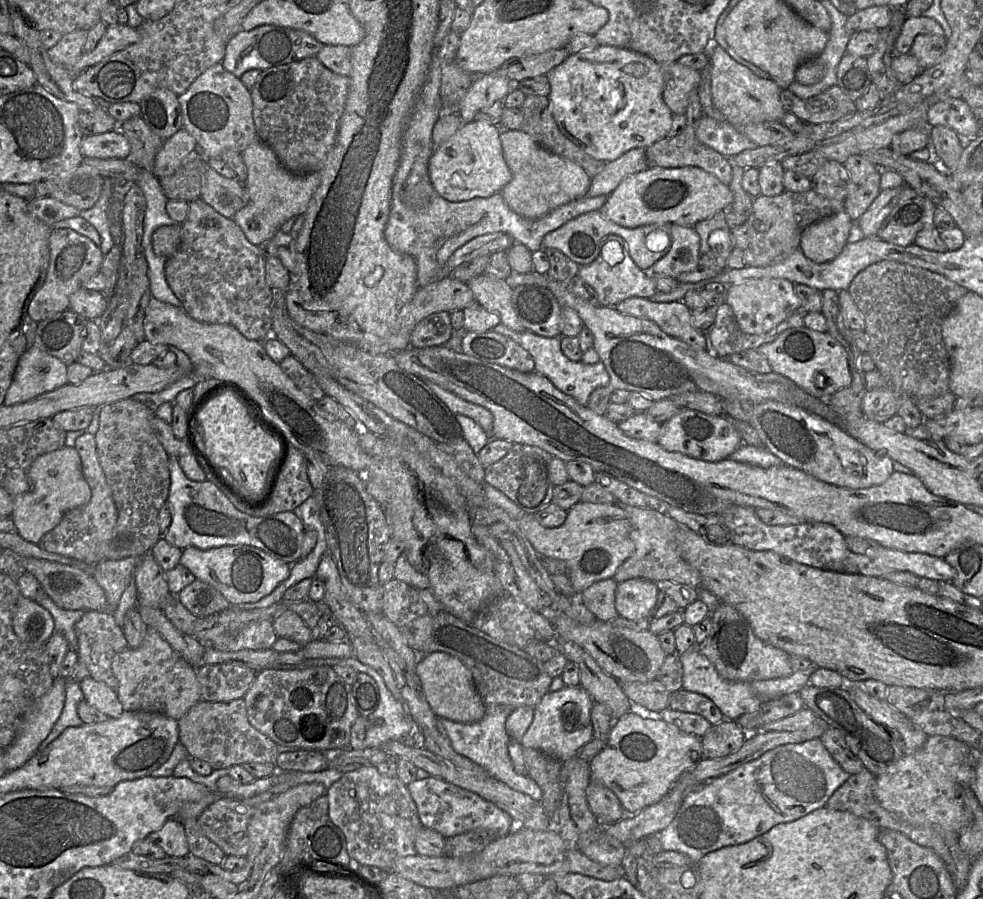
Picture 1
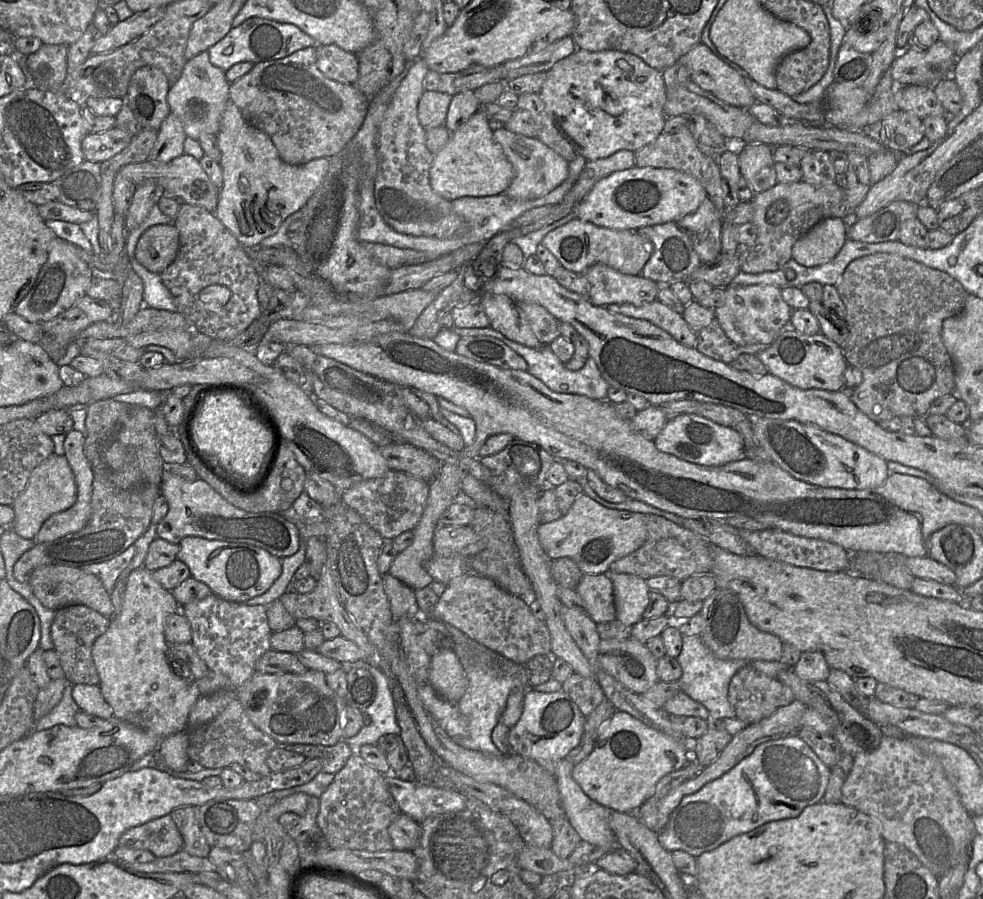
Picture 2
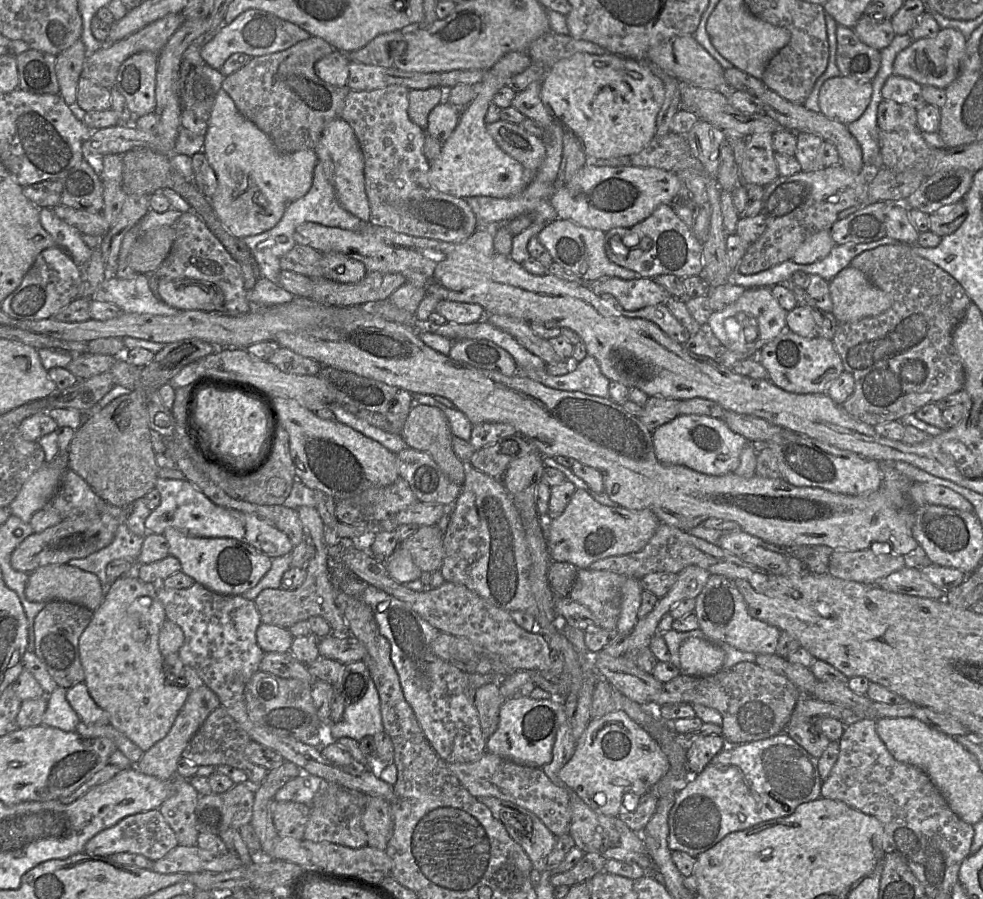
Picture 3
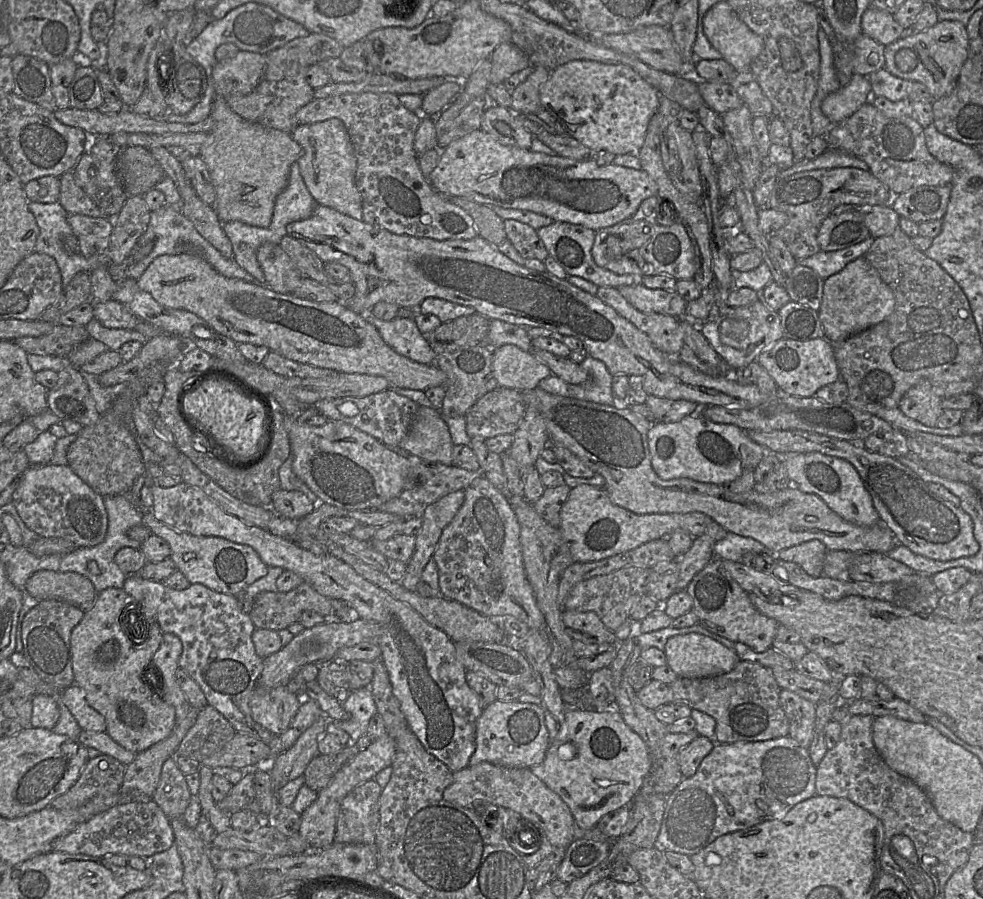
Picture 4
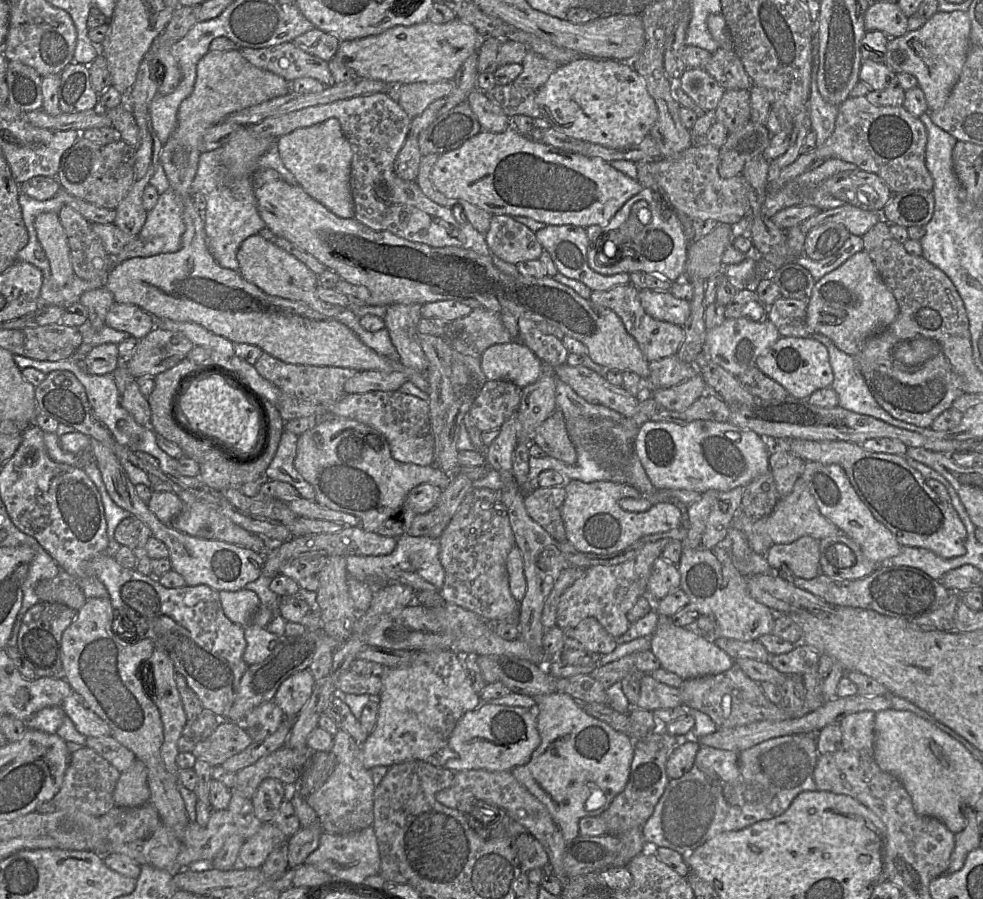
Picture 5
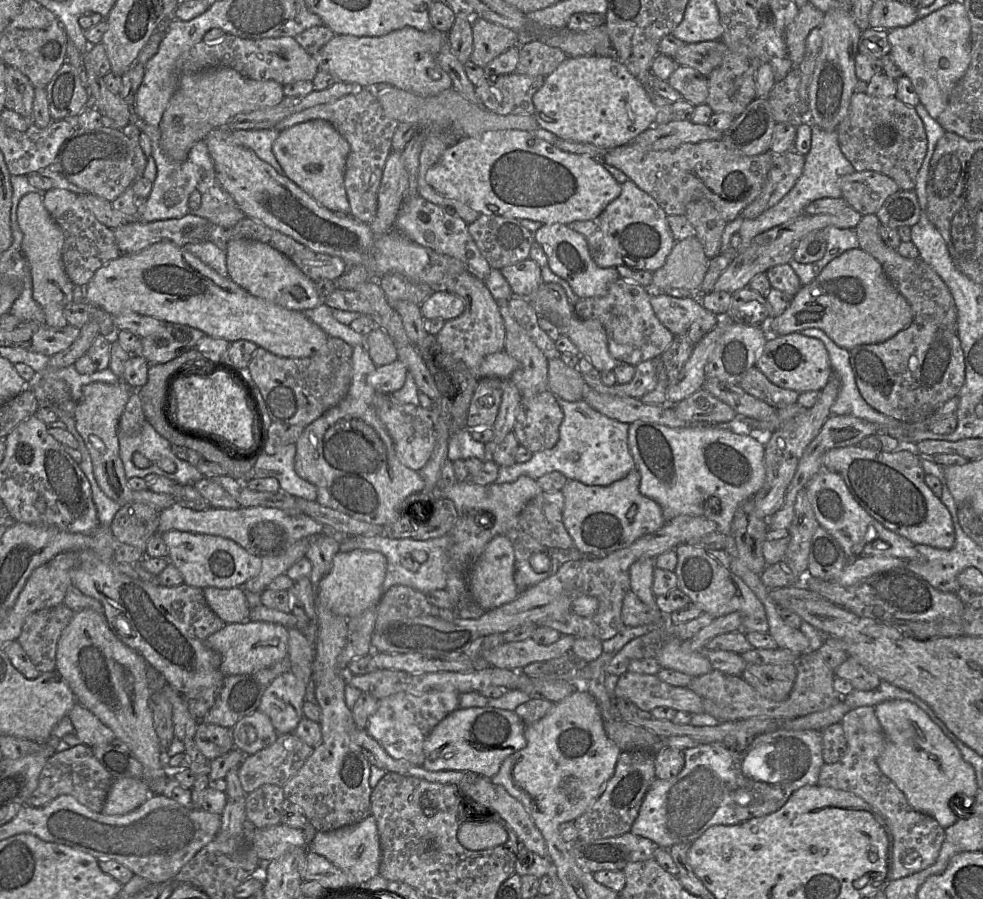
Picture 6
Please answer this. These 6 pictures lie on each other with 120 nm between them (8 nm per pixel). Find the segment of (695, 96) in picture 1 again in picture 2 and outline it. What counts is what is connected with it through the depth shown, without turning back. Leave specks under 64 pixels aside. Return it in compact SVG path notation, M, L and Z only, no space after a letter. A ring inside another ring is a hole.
M688 125L683 126L677 133L662 132L653 142L636 151L635 166L675 169L694 176L702 184L708 197L724 218L727 207L724 203L724 192L717 158L707 156L699 149Z

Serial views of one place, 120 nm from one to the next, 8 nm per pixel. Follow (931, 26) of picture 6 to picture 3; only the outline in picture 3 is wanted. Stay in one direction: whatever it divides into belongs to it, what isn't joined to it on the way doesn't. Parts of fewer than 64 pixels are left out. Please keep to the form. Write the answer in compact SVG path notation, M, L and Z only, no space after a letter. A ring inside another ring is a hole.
M953 28L940 29L935 37L922 38L899 52L893 64L893 74L919 83L945 89L957 77L966 50L967 38Z

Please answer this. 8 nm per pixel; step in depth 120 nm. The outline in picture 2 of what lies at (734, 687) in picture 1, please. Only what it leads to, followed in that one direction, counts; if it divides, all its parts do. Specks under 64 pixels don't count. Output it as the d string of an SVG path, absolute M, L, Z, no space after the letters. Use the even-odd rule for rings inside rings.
M694 635L683 636L682 649L677 661L682 668L682 677L679 680L681 691L707 708L709 712L709 727L711 722L736 716L734 708L728 701L728 688L731 678L742 667L751 665L772 678L777 678L777 675L782 670L793 668L781 661L721 660L712 654L710 649L703 643L701 636Z

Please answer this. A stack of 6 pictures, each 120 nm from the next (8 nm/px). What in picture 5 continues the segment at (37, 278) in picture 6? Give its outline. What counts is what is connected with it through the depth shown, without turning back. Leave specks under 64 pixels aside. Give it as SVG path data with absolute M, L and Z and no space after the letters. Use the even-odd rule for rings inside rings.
M44 212L35 219L38 241L49 260L51 275L56 286L66 286L74 277L67 235L58 214Z

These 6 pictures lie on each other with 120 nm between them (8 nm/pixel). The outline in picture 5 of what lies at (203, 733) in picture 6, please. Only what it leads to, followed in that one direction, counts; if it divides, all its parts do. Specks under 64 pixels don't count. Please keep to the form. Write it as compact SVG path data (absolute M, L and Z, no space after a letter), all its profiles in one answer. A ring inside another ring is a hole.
M222 720L207 739L195 746L192 754L196 759L205 760L211 766L217 767L252 743L252 738L241 723Z

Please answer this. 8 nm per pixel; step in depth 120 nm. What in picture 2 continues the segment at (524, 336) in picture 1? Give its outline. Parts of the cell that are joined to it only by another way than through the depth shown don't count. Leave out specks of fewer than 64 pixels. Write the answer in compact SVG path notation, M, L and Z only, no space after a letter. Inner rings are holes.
M490 326L486 328L453 328L453 330L460 337L491 336L501 340L526 360L528 365L527 371L531 375L542 381L548 388L555 392L584 395L594 400L607 399L607 392L610 385L603 378L596 362L590 357L586 359L585 365L581 369L572 371L565 367L564 363L553 353L549 345L543 345L540 348L527 347L506 338L502 333Z

